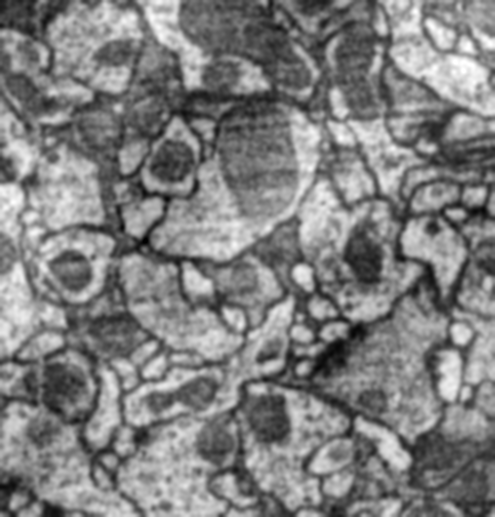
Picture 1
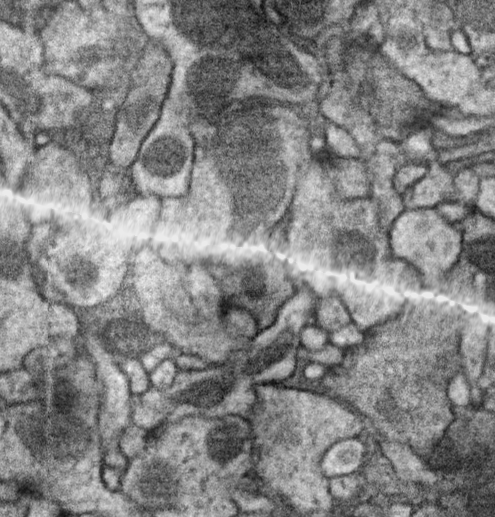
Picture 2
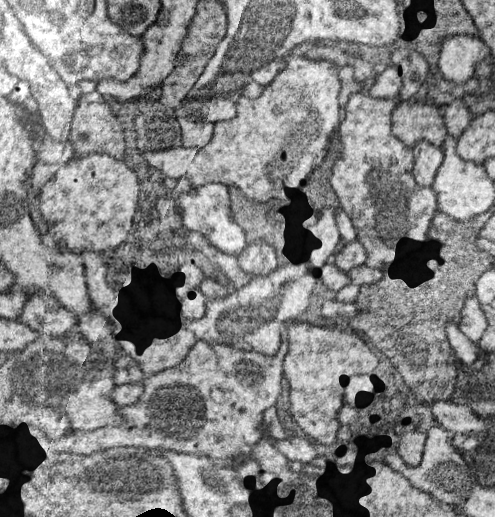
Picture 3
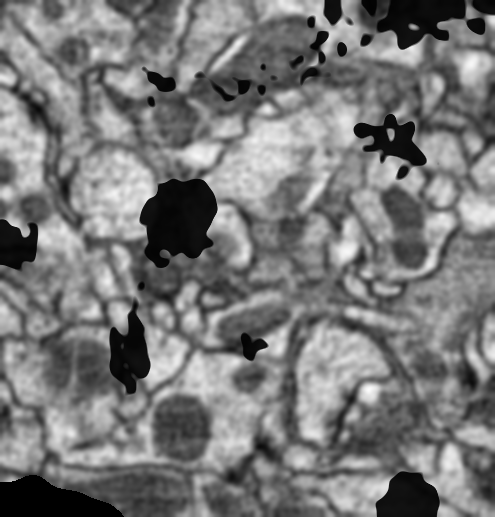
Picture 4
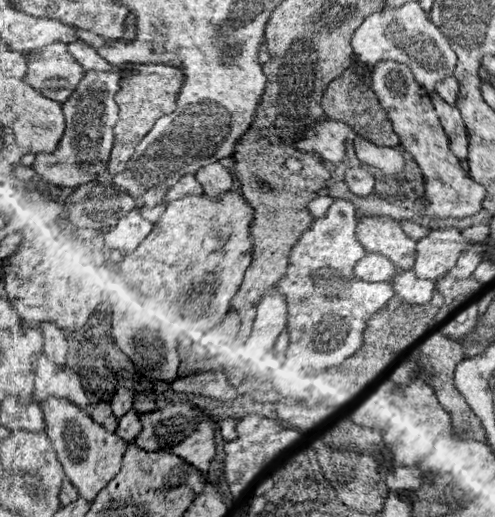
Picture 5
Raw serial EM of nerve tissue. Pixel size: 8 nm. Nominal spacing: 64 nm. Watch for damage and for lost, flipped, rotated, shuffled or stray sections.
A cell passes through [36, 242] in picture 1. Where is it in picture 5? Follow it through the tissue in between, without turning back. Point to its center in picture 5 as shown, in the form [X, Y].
[9, 246]

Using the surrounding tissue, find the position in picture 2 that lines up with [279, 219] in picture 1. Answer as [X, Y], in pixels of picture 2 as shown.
[270, 217]

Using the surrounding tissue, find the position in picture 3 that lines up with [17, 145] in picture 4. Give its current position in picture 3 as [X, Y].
[0, 148]

